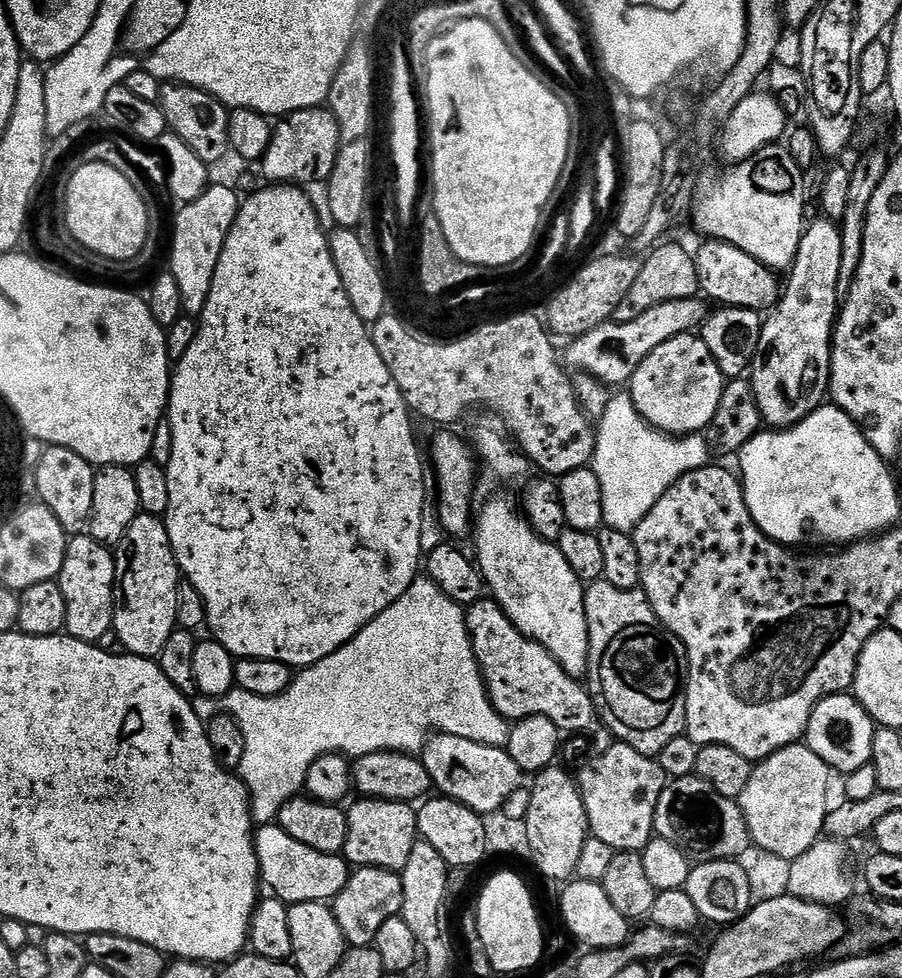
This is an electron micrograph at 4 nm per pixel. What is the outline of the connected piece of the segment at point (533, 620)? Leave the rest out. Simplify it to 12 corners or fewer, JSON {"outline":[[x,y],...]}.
{"outline":[[512,500],[479,505],[491,599],[577,678],[585,581]]}

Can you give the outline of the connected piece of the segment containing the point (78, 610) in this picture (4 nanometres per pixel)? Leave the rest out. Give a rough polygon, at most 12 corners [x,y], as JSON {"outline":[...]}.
{"outline":[[93,536],[67,541],[58,583],[67,635],[113,631],[116,557]]}

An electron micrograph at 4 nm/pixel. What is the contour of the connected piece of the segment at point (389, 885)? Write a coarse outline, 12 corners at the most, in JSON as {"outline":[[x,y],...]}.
{"outline":[[355,869],[332,909],[351,947],[369,947],[404,908],[401,875]]}

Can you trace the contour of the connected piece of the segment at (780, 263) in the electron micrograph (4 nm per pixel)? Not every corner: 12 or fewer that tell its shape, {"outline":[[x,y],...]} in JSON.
{"outline":[[771,144],[696,192],[701,237],[791,269],[804,176]]}

